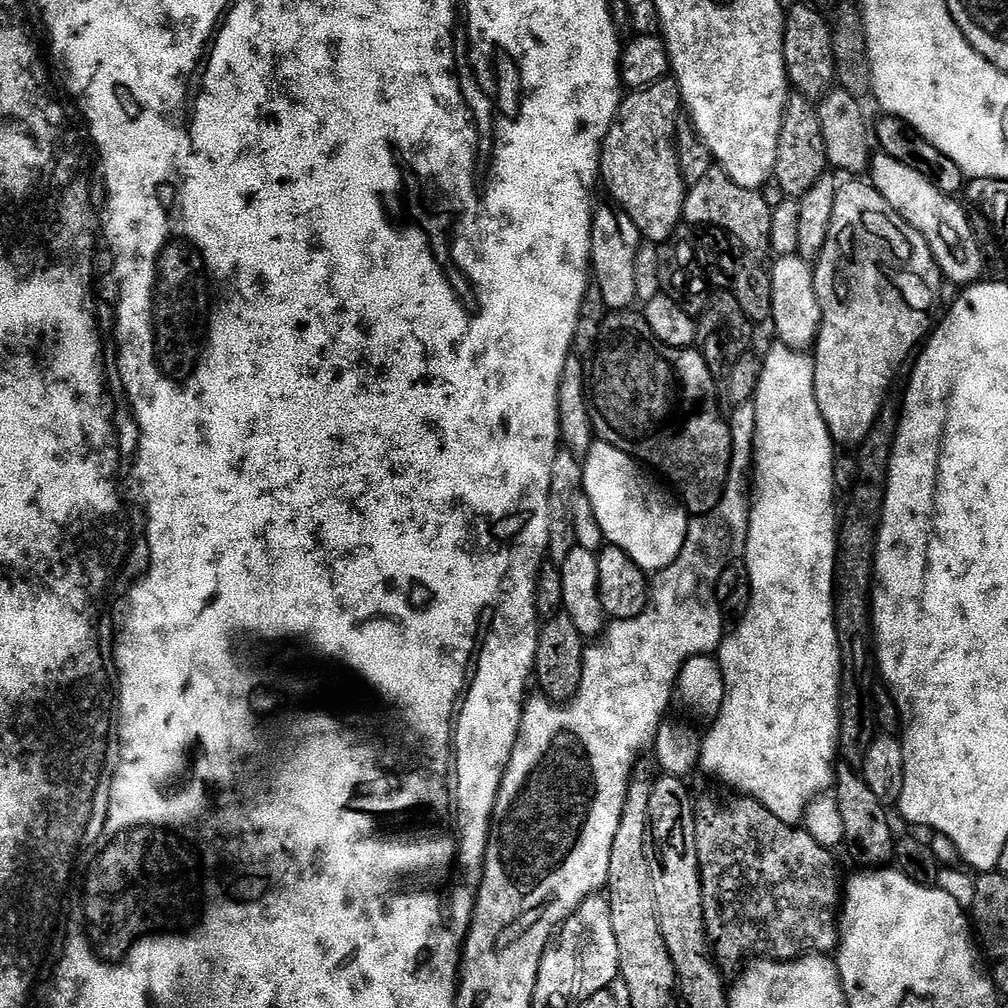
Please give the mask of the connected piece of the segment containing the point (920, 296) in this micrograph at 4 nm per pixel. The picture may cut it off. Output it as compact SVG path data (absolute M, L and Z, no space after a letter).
M841 183L839 185L836 201L834 202L834 218L830 222L826 246L820 252L820 259L815 261L814 271L816 273L816 293L820 303L820 335L816 337L814 345L814 359L816 361L814 386L816 387L816 397L818 398L818 410L822 410L822 418L826 422L832 439L837 445L853 444L853 446L859 446L864 443L864 439L870 434L870 430L881 416L882 409L886 404L884 399L888 396L888 387L891 386L892 379L899 374L900 367L904 363L906 363L905 365L909 363L910 357L925 343L926 337L934 327L932 315L935 314L936 307L941 307L942 304L940 299L942 273L940 267L936 264L935 258L932 257L932 251L930 246L927 245L926 238L918 230L911 228L887 204L885 198L882 198L882 194L871 183Z

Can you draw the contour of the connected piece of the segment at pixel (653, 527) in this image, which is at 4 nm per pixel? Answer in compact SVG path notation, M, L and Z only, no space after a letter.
M597 439L589 446L588 452L582 458L582 467L582 492L590 498L590 506L594 506L594 518L598 518L598 526L602 526L605 541L611 547L621 548L646 574L659 574L662 569L669 568L678 558L678 554L682 554L682 546L686 542L690 523L688 509L663 483L655 484L651 480L653 477L631 456L610 446L604 440Z

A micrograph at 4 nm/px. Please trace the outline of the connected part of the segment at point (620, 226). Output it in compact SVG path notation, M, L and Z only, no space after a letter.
M608 204L601 208L599 205L592 214L590 272L594 277L595 288L602 294L605 309L622 312L631 309L638 300L635 288L635 258L642 237L634 222L620 207Z

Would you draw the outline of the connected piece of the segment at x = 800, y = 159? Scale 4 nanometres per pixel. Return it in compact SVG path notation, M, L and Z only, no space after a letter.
M789 95L788 106L784 109L784 117L780 123L774 184L786 195L799 198L805 196L810 186L814 186L814 182L818 182L820 177L825 175L828 167L817 105L806 96Z

